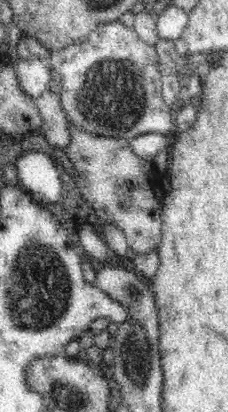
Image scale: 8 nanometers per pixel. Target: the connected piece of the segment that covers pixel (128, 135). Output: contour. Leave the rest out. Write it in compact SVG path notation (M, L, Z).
M119 21L99 24L85 40L51 52L48 64L62 80L60 103L64 115L74 127L86 133L125 140L151 133L174 136L176 125L172 117L173 109L167 107L162 99L161 71L155 46L140 40L133 28Z

